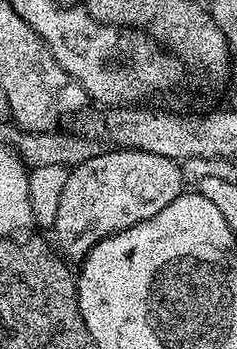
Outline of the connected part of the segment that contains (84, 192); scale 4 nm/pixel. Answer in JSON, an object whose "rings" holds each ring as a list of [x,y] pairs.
{"rings":[[[106,149],[93,158],[88,158],[69,171],[63,197],[59,200],[59,216],[55,216],[55,224],[51,228],[52,233],[57,233],[56,245],[66,259],[84,259],[92,246],[104,238],[123,232],[143,220],[153,220],[159,212],[163,212],[163,208],[167,208],[167,204],[171,204],[171,200],[175,200],[183,192],[181,170],[177,167],[180,165],[174,159],[155,156],[142,150],[113,149],[115,150]]]}

